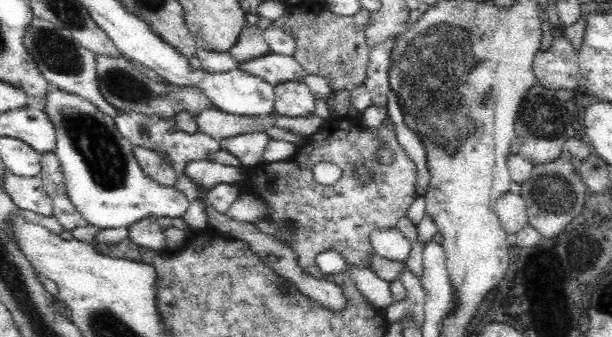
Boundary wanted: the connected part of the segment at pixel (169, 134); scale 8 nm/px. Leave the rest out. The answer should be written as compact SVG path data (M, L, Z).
M120 112L114 119L117 129L123 138L128 139L132 146L145 148L153 152L159 153L161 158L169 162L169 166L173 168L173 172L179 175L183 173L186 163L193 161L193 159L207 159L209 153L217 151L220 148L220 142L213 139L212 135L201 133L200 131L194 134L187 134L177 127L175 119L163 119L147 117L143 114L135 112Z

